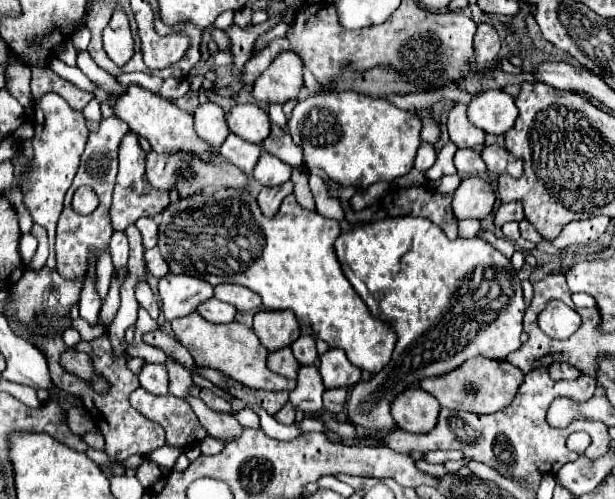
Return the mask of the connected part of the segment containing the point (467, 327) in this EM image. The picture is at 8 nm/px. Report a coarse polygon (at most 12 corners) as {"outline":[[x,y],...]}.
{"outline":[[424,217],[334,241],[346,279],[394,319],[392,361],[348,421],[394,429],[390,401],[522,335],[510,259]]}

